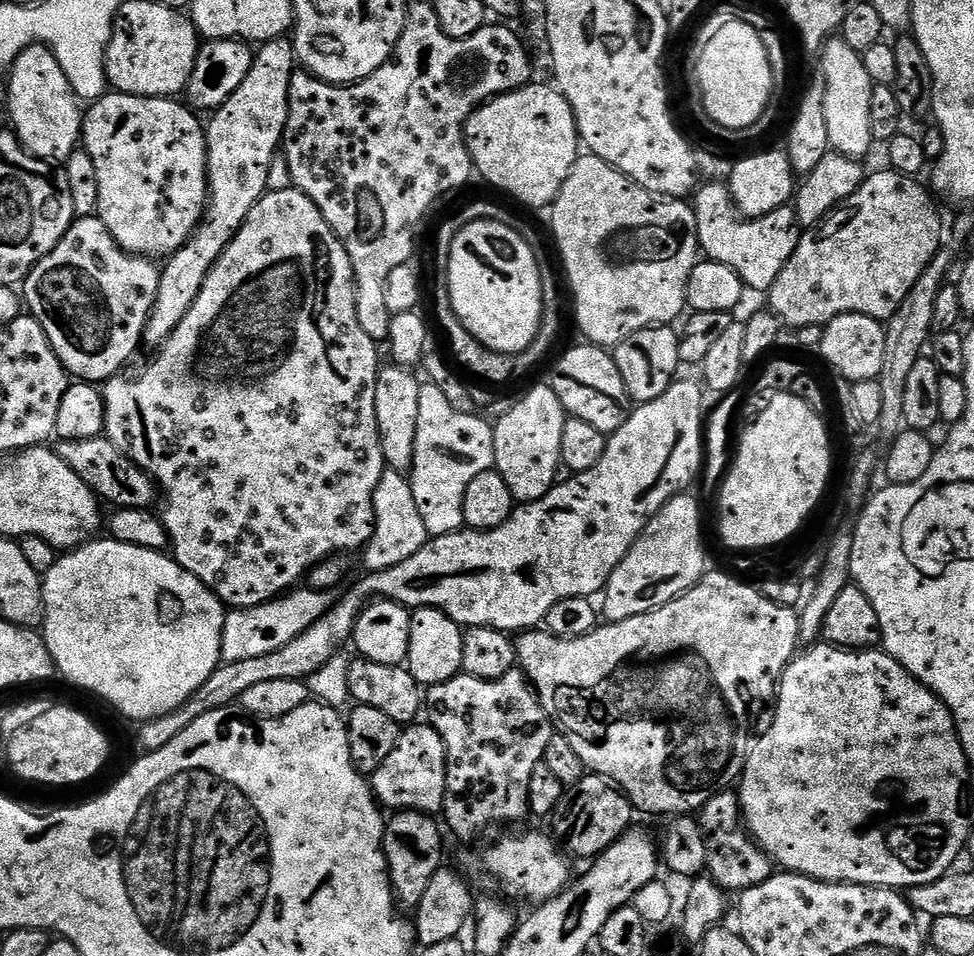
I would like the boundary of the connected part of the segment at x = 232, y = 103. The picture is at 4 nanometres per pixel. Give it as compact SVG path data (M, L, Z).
M291 39L269 40L268 43L259 45L252 57L250 74L246 74L242 86L238 86L238 90L234 90L234 94L230 94L230 98L226 98L226 102L221 108L217 108L211 113L210 119L212 121L207 121L206 124L208 202L204 209L204 216L195 232L177 252L173 252L171 256L167 257L166 263L163 265L160 273L158 298L152 307L148 325L144 328L143 343L149 344L152 350L159 349L160 345L166 342L166 338L170 338L170 334L174 334L178 322L182 322L182 318L186 318L194 298L198 298L198 294L206 282L208 272L218 262L218 258L226 250L226 246L230 246L230 242L246 222L250 210L254 210L254 206L268 191L270 166L282 148L284 131L288 121L290 78L297 64L294 44Z

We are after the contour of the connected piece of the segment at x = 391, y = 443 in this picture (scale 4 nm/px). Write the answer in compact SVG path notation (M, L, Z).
M388 362L376 375L374 386L374 414L378 414L378 434L382 442L382 454L385 465L400 473L407 473L414 462L414 438L418 438L418 394L420 393L421 377L415 376L411 367Z

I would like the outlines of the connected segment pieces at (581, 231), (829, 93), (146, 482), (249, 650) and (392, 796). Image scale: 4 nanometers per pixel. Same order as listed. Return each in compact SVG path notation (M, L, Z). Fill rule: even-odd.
M584 154L576 161L576 165L570 170L562 190L551 205L552 232L556 235L556 244L560 247L560 256L564 259L564 272L568 275L568 284L572 287L572 296L576 299L576 324L585 341L595 344L605 350L615 349L630 334L634 334L643 328L653 326L668 326L681 319L680 311L685 311L688 299L686 298L686 286L694 266L698 263L698 245L696 243L696 213L695 207L688 205L684 198L665 198L648 192L642 186L638 186L626 174L622 174L614 166L610 166L602 158L591 154Z
M839 38L829 39L819 53L819 71L825 78L825 118L829 130L829 142L835 151L844 156L864 158L874 147L870 134L870 94L872 79L866 74L864 57Z
M101 434L85 440L65 440L59 445L58 451L60 457L70 466L70 470L74 470L74 474L78 474L78 478L82 478L82 482L86 482L86 486L90 486L90 490L95 492L101 501L109 500L116 508L151 509L155 500L157 503L158 485L156 481L148 473L142 471L123 450L114 446L114 442L110 442L107 435Z
M304 586L253 608L231 609L224 617L221 661L226 664L242 662L245 658L258 658L258 654L270 654L270 650L286 647L298 638L298 634L327 614L334 603L333 597L330 597L328 592L318 592L315 588Z
M416 722L405 727L398 738L398 746L370 773L372 795L385 809L436 814L444 807L448 751L438 730L428 722Z

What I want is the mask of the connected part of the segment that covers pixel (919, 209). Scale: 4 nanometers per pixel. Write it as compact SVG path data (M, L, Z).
M895 170L865 175L864 181L846 198L843 204L829 212L813 228L801 231L800 241L790 254L790 262L782 266L782 274L774 278L774 286L766 293L767 307L785 329L802 326L821 326L842 314L866 314L875 320L886 322L902 306L902 298L910 294L910 286L930 266L942 247L940 235L946 228L940 225L940 212L932 201L933 193L919 184L919 179L904 176Z

